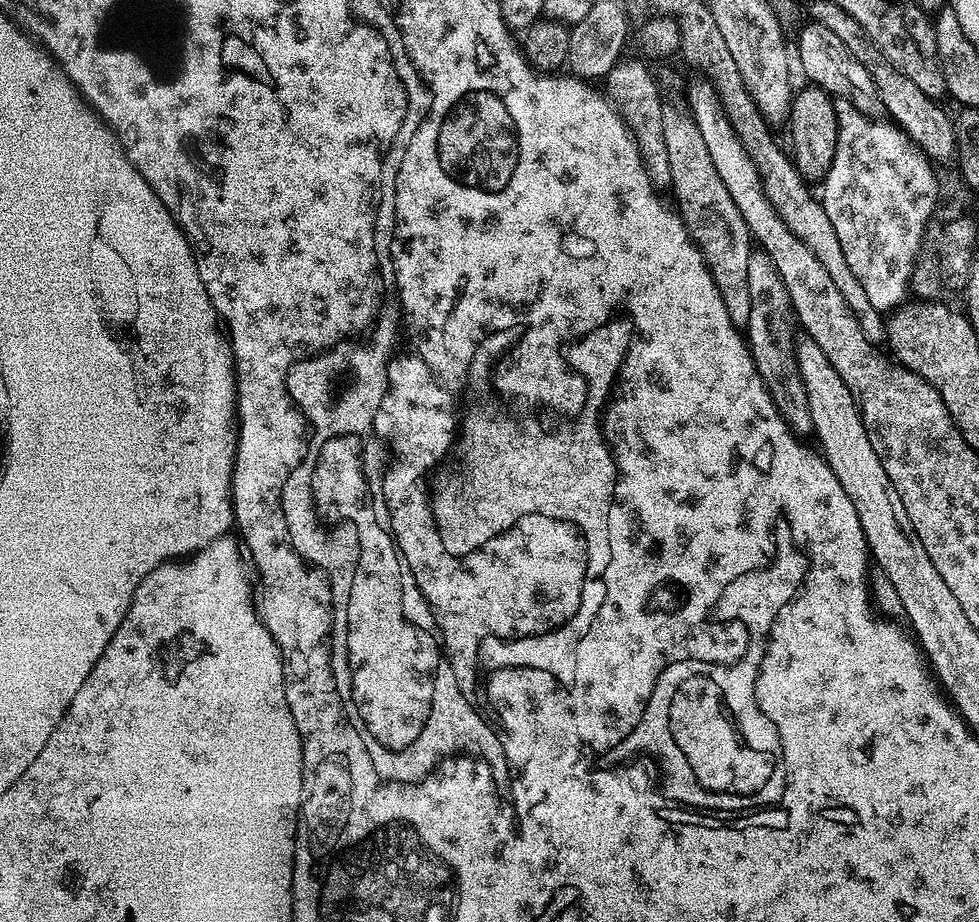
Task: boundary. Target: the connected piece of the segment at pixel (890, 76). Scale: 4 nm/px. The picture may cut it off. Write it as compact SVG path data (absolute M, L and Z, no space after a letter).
M883 58L875 59L868 60L866 65L872 73L879 101L885 104L887 110L892 114L891 119L911 137L913 143L926 156L944 158L949 155L951 157L956 150L956 125L953 117L947 116L936 105L939 103L933 97L922 94L922 90L918 90L918 86L914 86L914 82L906 78L906 74L899 72Z

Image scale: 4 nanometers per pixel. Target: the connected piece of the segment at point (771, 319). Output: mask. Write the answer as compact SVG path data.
M754 250L750 254L748 281L752 305L746 325L746 339L748 349L754 358L754 366L778 414L782 414L782 418L787 422L789 430L801 438L811 437L814 429L810 418L810 398L806 398L806 382L802 382L802 374L798 370L796 357L798 336L792 333L792 324L794 328L792 304L788 301L788 291L778 270L762 250Z

